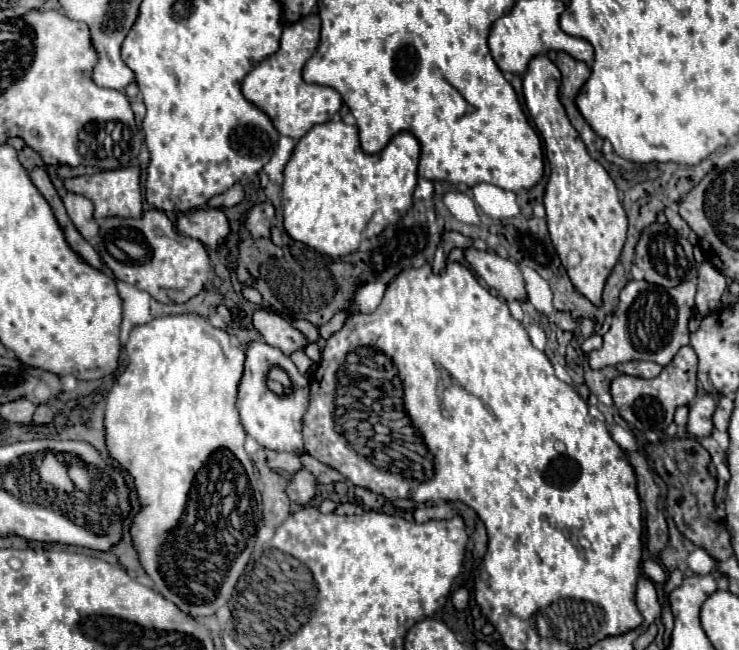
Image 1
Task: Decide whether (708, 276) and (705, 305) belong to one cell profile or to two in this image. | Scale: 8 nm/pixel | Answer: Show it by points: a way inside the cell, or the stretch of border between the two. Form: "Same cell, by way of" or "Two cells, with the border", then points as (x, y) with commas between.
Same cell, by way of (704, 291)

